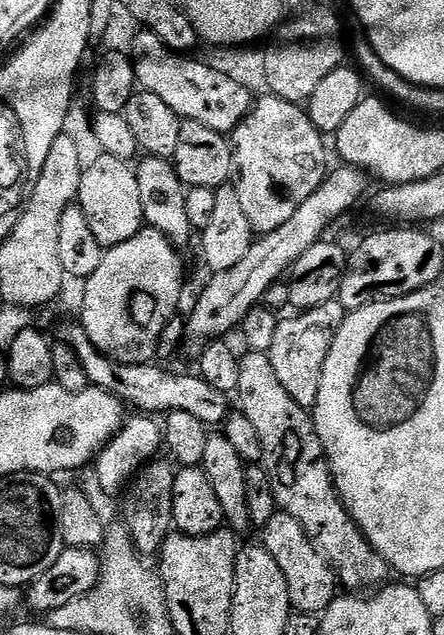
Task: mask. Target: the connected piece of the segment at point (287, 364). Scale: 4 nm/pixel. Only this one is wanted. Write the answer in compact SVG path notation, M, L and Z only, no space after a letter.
M334 298L309 311L293 314L293 319L281 318L278 333L274 333L274 345L270 345L266 352L270 365L274 365L274 373L282 389L286 389L286 393L290 393L290 397L294 397L302 408L312 409L316 406L318 389L322 385L322 369L345 314L339 298Z

